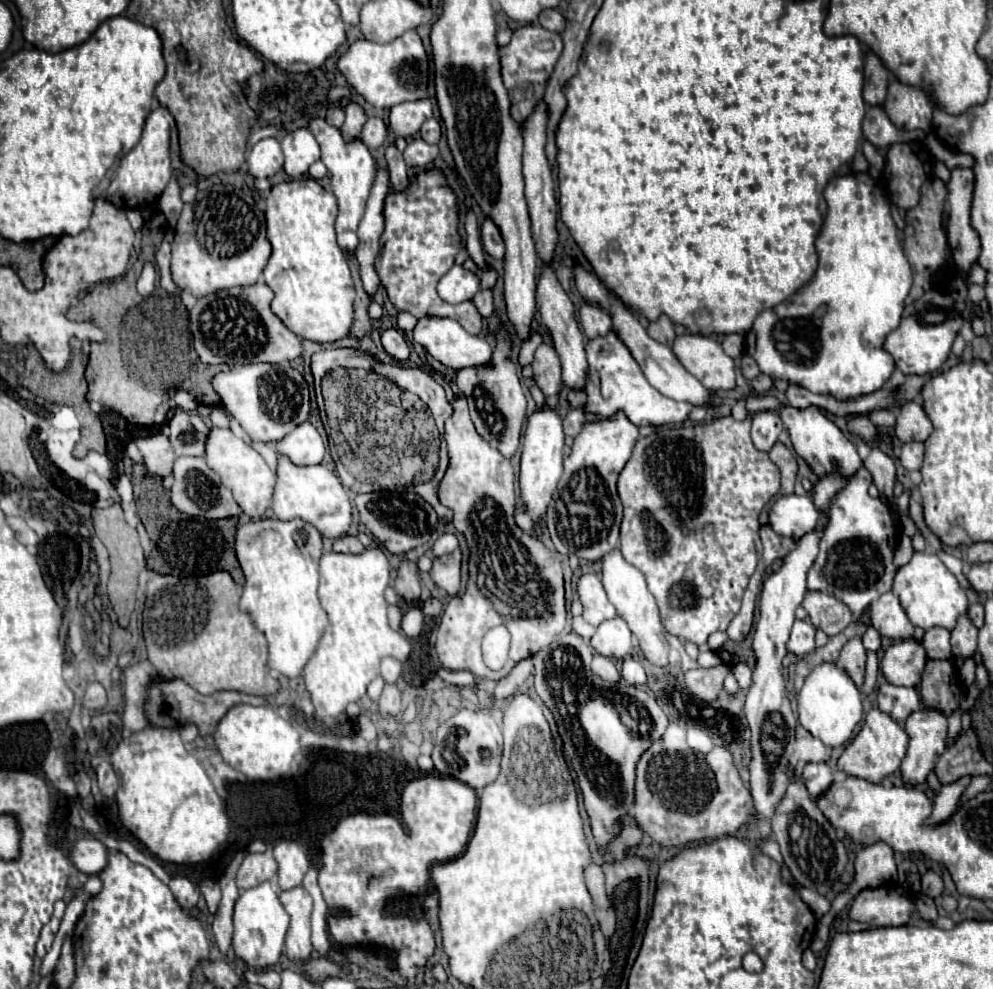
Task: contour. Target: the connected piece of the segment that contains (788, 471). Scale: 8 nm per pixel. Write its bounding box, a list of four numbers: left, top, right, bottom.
[769,443,797,495]

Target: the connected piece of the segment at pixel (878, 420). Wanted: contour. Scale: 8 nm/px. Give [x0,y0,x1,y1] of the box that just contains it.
[869,409,895,427]

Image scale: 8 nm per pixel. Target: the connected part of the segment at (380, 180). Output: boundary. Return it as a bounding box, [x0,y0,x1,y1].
[357,167,391,295]

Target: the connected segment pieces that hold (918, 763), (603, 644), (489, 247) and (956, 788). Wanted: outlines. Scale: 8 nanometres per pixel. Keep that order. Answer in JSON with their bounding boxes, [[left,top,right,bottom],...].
[[901,707,947,785],[591,615,631,659],[481,217,505,259],[927,775,971,823]]

